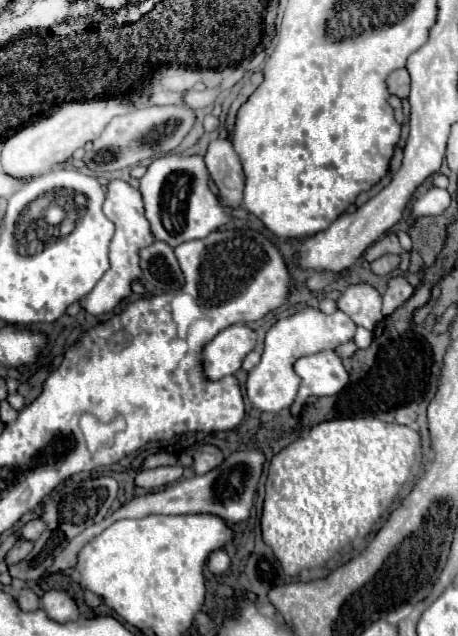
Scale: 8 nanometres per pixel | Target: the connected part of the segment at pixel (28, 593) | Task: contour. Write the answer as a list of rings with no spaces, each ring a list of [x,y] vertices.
[[[23,588],[17,594],[17,604],[23,612],[35,612],[39,608],[39,596],[31,588]]]

